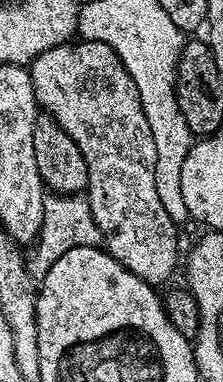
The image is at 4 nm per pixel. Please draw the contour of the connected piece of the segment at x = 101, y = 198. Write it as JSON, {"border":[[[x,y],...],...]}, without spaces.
{"border":[[[80,40],[76,43],[69,42],[54,46],[50,50],[43,52],[40,56],[37,56],[30,65],[30,71],[32,73],[32,81],[34,82],[34,94],[36,95],[37,105],[47,115],[51,116],[54,122],[58,122],[58,126],[62,126],[62,130],[66,130],[66,134],[70,134],[70,138],[74,138],[74,142],[78,142],[78,150],[82,150],[82,158],[86,158],[86,166],[88,167],[88,190],[86,199],[90,206],[90,214],[94,214],[94,222],[100,231],[103,247],[122,267],[130,270],[130,274],[142,278],[142,282],[153,286],[161,286],[160,284],[164,283],[164,285],[167,285],[169,283],[167,280],[176,272],[176,263],[179,260],[181,263],[182,260],[180,240],[176,237],[178,224],[177,221],[170,218],[166,206],[162,206],[162,198],[158,198],[158,186],[154,186],[154,166],[156,165],[154,136],[150,134],[150,124],[146,122],[146,114],[140,105],[138,90],[134,86],[130,74],[122,66],[118,54],[114,54],[114,50],[110,50],[110,46],[106,46],[102,42],[94,42],[93,40]]]}

